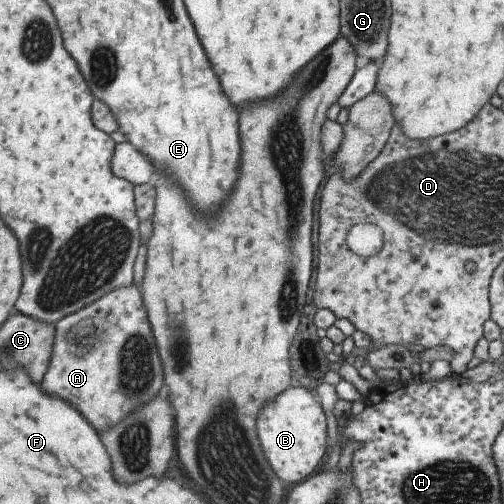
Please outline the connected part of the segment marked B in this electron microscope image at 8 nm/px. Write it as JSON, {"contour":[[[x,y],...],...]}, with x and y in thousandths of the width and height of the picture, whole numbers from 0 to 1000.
{"contour":[[[573,768],[510,825],[510,869],[530,921],[571,966],[609,948],[645,897],[647,829],[621,776],[605,768]]]}

